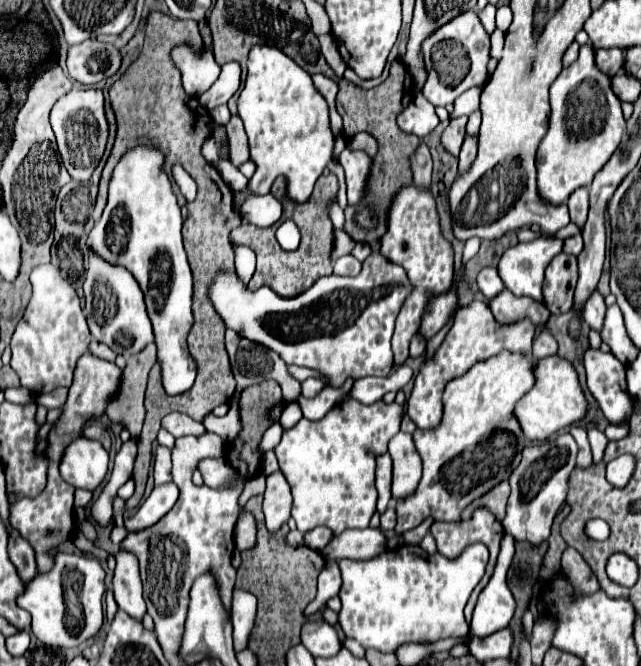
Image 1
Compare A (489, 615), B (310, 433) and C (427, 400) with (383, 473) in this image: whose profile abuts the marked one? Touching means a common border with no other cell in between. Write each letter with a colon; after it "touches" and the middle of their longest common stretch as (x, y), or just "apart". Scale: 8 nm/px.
A: apart
B: touches (374, 478)
C: apart

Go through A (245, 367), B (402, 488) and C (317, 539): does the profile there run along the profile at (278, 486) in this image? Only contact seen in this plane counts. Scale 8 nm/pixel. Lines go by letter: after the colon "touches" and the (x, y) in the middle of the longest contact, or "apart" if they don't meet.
A: apart
B: apart
C: apart

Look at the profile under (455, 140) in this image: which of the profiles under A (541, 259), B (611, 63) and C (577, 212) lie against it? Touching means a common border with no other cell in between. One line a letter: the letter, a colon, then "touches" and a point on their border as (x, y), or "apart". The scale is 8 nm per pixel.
A: apart
B: apart
C: apart

